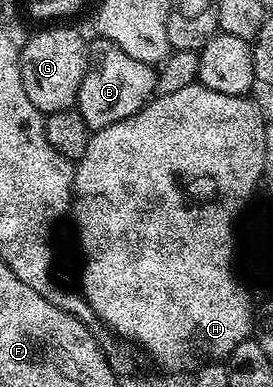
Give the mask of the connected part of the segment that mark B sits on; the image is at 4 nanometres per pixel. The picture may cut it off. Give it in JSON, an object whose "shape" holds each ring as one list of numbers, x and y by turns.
{"shape":[[100,37,94,38,94,40,91,43,89,68,83,77,83,85,79,85,75,104,75,110,81,115,90,132,103,129,107,125,115,125,119,121,131,117,154,98,157,89,157,71,150,64,135,61,135,57,127,57,127,53,123,53,123,49,119,49,119,45,115,45,111,41]]}

